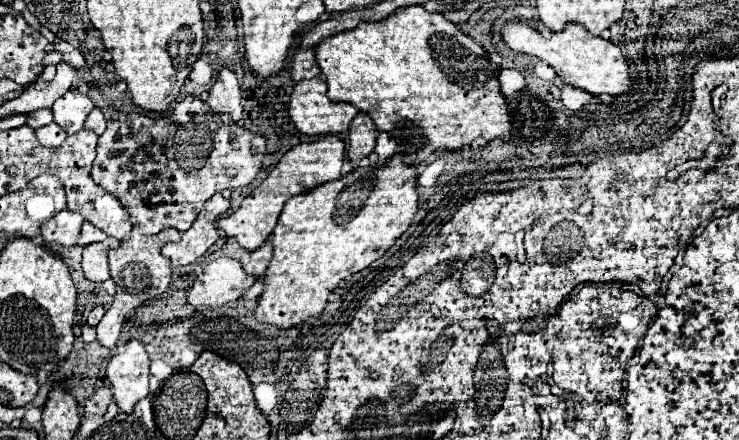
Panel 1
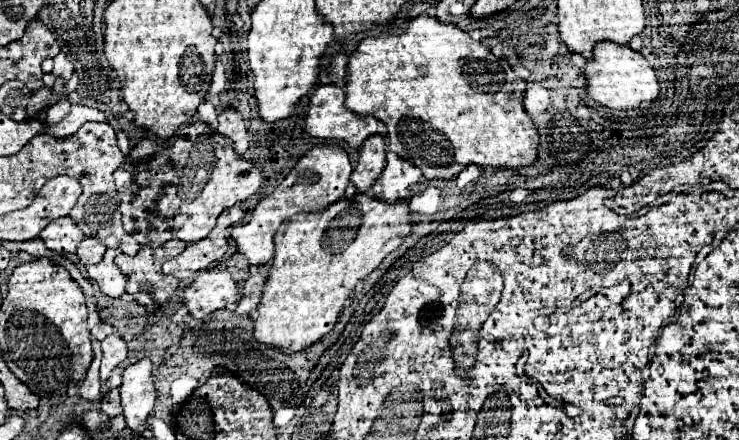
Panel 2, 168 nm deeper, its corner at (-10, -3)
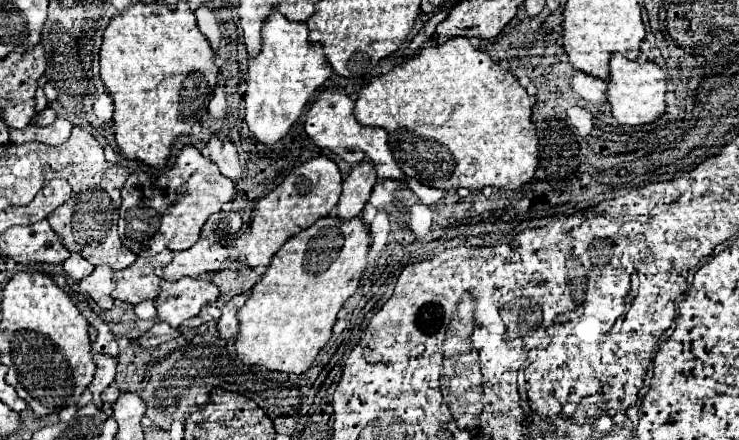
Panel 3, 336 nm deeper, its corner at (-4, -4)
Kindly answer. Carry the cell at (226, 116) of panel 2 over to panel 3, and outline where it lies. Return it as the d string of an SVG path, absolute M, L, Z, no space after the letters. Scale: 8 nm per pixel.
M218 135L212 137L208 143L208 157L210 161L220 169L222 175L238 181L242 177L242 169L238 163L238 153L236 147L232 145L232 141L226 135Z

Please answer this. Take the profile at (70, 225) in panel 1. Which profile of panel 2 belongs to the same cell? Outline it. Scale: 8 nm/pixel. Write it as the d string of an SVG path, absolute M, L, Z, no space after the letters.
M70 216L52 220L40 234L44 244L58 252L58 254L74 254L80 240L84 238L84 232L76 226L76 222L70 220Z

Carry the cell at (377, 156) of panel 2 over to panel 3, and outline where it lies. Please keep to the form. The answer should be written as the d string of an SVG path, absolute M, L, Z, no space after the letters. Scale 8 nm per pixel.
M364 161L352 167L350 175L344 181L344 191L338 201L338 219L354 219L362 213L366 201L370 199L372 187L376 183L376 171L374 165Z

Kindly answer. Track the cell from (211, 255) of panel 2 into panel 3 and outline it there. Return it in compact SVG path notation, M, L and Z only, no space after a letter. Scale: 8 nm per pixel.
M194 243L186 251L174 253L174 259L168 267L160 267L158 275L166 281L178 281L182 277L200 277L206 273L214 273L228 259L228 251L220 251L220 247L200 247Z

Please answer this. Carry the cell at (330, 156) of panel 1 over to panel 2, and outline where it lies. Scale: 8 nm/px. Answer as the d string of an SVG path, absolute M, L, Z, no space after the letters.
M322 144L312 150L308 150L292 168L292 172L284 178L276 190L262 198L254 212L252 220L248 224L238 224L232 228L232 238L238 246L238 250L248 258L250 264L270 264L274 258L274 234L278 232L280 224L288 218L292 218L298 212L316 212L326 208L328 204L340 200L344 196L346 186L350 184L352 164L348 160L346 150L340 144Z

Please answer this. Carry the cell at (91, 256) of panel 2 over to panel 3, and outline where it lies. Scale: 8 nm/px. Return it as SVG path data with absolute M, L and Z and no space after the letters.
M72 253L72 255L62 263L62 267L64 267L64 273L66 273L68 277L76 279L76 281L88 277L88 275L92 273L92 269L94 269L80 253Z

